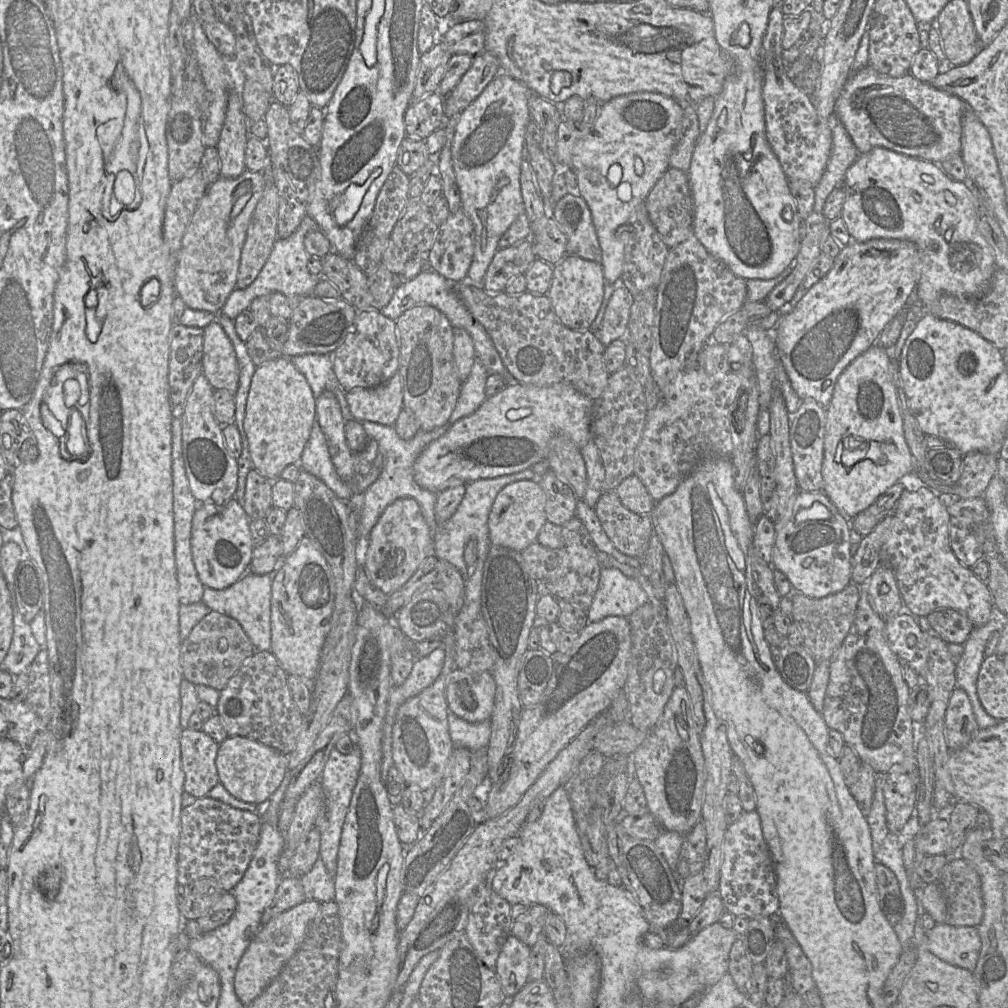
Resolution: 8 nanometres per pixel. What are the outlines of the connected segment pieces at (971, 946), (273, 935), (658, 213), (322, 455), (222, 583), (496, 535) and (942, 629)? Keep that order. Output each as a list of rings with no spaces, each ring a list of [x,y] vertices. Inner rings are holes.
[[[935,924],[931,930],[926,931],[926,947],[942,961],[973,972],[981,950],[981,939],[976,926]]]
[[[305,900],[261,925],[236,968],[234,991],[244,1004],[250,1004],[279,975],[304,941],[322,902]]]
[[[669,168],[651,189],[645,204],[651,222],[669,248],[677,246],[694,235],[694,203],[688,172]]]
[[[317,421],[311,429],[298,464],[302,470],[321,480],[339,500],[351,507],[352,496],[356,493],[353,482],[345,482],[338,476],[331,460],[326,437]]]
[[[234,497],[223,504],[197,504],[192,520],[191,551],[199,580],[205,587],[227,588],[247,572],[254,548],[249,525],[250,518]]]
[[[520,480],[506,485],[497,494],[489,513],[490,543],[521,553],[536,542],[539,532],[547,522],[545,504],[546,495],[534,480]]]
[[[938,609],[927,616],[932,632],[946,643],[964,644],[973,629],[972,622],[954,609]]]

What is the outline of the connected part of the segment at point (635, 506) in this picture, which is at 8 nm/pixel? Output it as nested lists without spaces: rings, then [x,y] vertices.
[[[632,474],[625,478],[615,489],[623,506],[637,514],[651,514],[656,501],[649,494],[638,476]]]

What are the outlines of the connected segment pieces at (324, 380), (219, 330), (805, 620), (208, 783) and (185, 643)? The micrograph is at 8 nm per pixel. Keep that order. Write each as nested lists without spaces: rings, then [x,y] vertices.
[[[303,354],[290,358],[295,367],[305,376],[317,399],[324,391],[332,392],[339,402],[343,418],[355,420],[346,400],[346,392],[338,383],[333,370],[332,354]]]
[[[215,320],[203,329],[202,373],[214,390],[226,389],[236,393],[239,384],[239,366],[234,346],[221,324]]]
[[[851,582],[842,591],[822,598],[811,598],[800,591],[792,591],[792,621],[798,623],[805,646],[815,662],[830,661],[842,645],[854,621],[861,587]]]
[[[184,728],[180,748],[184,790],[196,798],[206,797],[219,782],[216,767],[219,744],[203,730]]]
[[[211,610],[193,627],[188,637],[182,640],[180,660],[183,678],[194,685],[210,686],[220,692],[227,685],[230,678],[253,655],[254,651],[254,646],[237,620]]]

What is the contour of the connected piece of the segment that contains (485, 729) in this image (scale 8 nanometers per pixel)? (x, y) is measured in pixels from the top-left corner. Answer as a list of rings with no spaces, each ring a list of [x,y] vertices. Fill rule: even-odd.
[[[449,711],[447,721],[449,735],[454,747],[467,748],[470,751],[487,748],[491,735],[489,720],[471,723]]]

